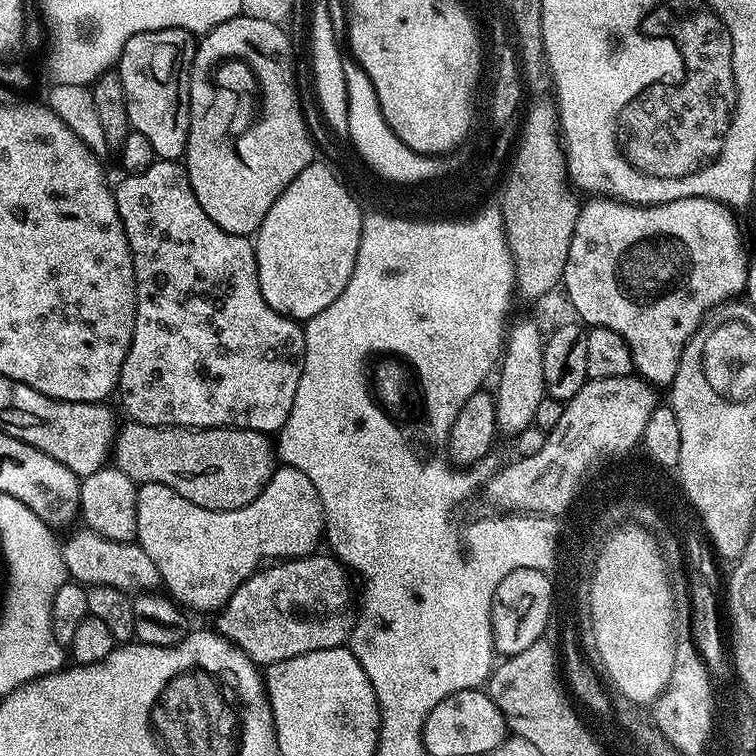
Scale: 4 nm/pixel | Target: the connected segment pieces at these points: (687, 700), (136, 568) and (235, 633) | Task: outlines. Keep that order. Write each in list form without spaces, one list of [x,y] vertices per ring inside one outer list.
[[[679,600],[673,601],[674,628],[680,632],[680,648],[676,655],[676,672],[671,680],[671,687],[668,694],[660,701],[659,706],[654,709],[654,725],[666,742],[672,746],[679,745],[684,752],[699,752],[701,745],[704,744],[705,736],[708,734],[709,701],[714,696],[712,690],[712,680],[710,671],[699,650],[695,648],[692,640],[692,608]]]
[[[91,530],[83,531],[74,533],[68,541],[65,539],[62,544],[64,567],[67,575],[75,583],[85,586],[101,584],[129,594],[135,592],[148,594],[161,587],[160,574],[150,558],[150,554],[146,554],[146,550],[142,550],[139,543],[123,544],[117,540],[99,536],[97,532]]]
[[[313,554],[285,558],[271,566],[261,567],[249,580],[242,582],[238,590],[228,599],[228,603],[219,609],[220,616],[214,624],[215,631],[228,637],[241,648],[257,666],[267,666],[294,658],[310,650],[339,648],[349,643],[352,628],[356,624],[357,601],[348,585],[349,573],[343,564],[331,554]]]

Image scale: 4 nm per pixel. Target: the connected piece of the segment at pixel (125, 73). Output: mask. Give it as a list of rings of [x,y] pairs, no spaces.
[[[163,28],[130,38],[118,61],[118,71],[128,99],[131,131],[145,136],[161,160],[179,161],[188,150],[188,73],[196,57],[196,46],[193,33],[183,32],[180,28]]]

